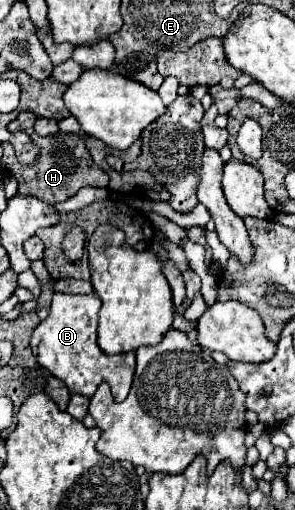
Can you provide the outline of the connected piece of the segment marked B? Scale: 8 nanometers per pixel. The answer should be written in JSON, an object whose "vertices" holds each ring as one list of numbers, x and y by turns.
{"vertices":[[54,293,50,315,34,329,30,347,34,349,36,361,40,367,48,369,56,379,64,381,72,395,92,397,100,383,108,383,112,397,116,401,124,401,136,369,134,353,118,353,106,355,96,343,96,325,98,325,100,299,96,293,90,295,66,295]]}

